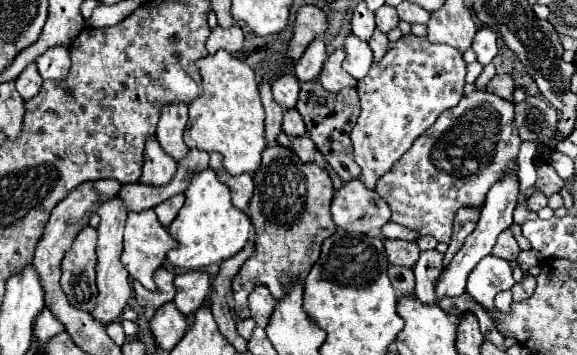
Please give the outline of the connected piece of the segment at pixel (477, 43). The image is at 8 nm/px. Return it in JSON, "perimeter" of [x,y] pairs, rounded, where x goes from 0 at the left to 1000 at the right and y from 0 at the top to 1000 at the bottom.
{"perimeter":[[[830,82],[823,110],[820,110],[820,144],[827,155],[827,172],[834,183],[847,183],[854,172],[854,161],[861,155],[861,104],[851,82]]]}

